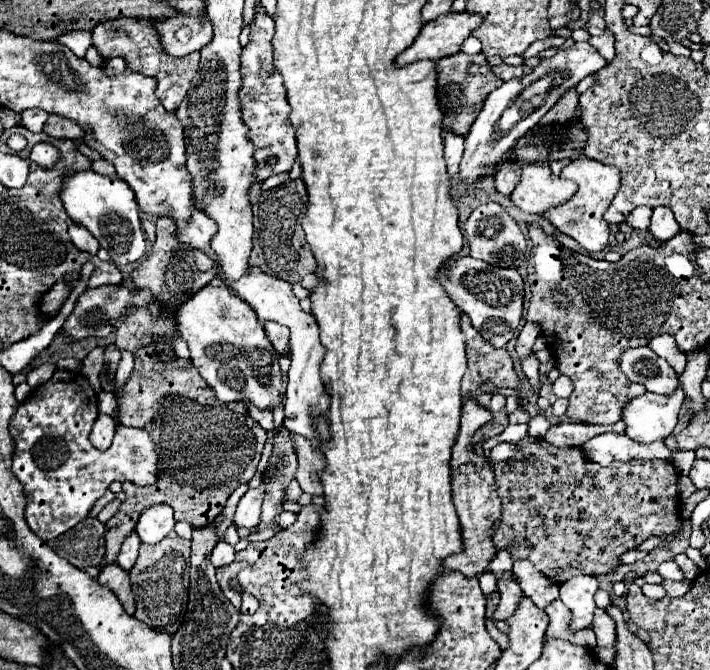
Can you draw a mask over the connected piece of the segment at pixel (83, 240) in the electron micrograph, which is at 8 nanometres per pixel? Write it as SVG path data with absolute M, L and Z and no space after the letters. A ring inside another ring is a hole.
M74 224L72 228L68 228L68 234L70 234L70 240L84 252L90 252L90 254L96 254L98 252L98 242L94 240L94 236L88 232L88 228L80 226L80 224Z

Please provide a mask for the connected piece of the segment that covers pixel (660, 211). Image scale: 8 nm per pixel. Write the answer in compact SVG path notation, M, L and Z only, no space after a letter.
M658 206L658 208L652 210L652 218L650 218L648 232L650 232L656 240L668 240L668 238L672 238L678 230L680 230L680 226L676 224L674 214L672 214L670 208Z

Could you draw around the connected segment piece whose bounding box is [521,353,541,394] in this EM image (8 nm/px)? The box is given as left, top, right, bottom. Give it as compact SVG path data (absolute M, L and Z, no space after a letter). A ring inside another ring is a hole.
M534 353L530 354L530 356L525 358L521 364L522 370L526 377L528 378L530 385L532 386L534 392L538 394L541 388L538 372L540 363L536 359Z

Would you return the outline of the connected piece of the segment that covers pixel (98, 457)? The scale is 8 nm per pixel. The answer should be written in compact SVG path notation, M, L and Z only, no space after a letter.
M56 370L54 376L44 382L38 390L34 390L16 410L16 414L10 420L10 434L16 442L14 456L12 456L12 474L20 480L26 494L26 522L30 530L40 536L42 540L52 540L70 528L74 528L78 522L86 520L94 502L108 490L110 482L134 482L140 486L152 484L156 480L158 472L158 454L154 452L152 438L148 438L148 432L138 428L128 428L118 424L112 446L102 452L94 448L88 440L90 428L94 420L98 418L98 400L94 390L90 388L88 380L80 372L68 372L68 370Z

